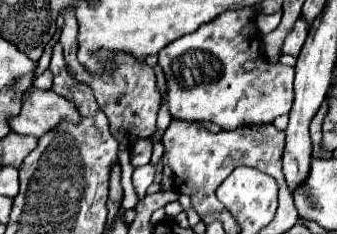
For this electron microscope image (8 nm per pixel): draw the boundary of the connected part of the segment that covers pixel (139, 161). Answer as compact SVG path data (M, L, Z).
M138 139L130 151L130 163L132 165L146 165L146 163L150 163L150 157L152 157L152 141Z

